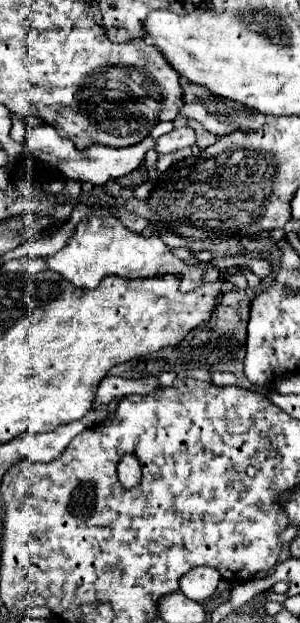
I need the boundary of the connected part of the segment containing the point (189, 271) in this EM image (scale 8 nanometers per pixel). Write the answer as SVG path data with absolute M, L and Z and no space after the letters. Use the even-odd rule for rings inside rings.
M88 216L78 222L74 236L70 238L68 246L62 248L58 254L46 258L48 268L52 272L58 272L78 288L98 288L100 280L104 276L116 274L124 278L150 278L156 274L156 270L168 270L170 274L182 274L182 288L184 292L196 288L198 282L198 270L204 266L210 270L212 276L216 276L216 268L208 264L198 266L186 266L180 258L176 258L170 248L162 242L162 238L144 238L132 230L128 230L118 218L96 218Z

